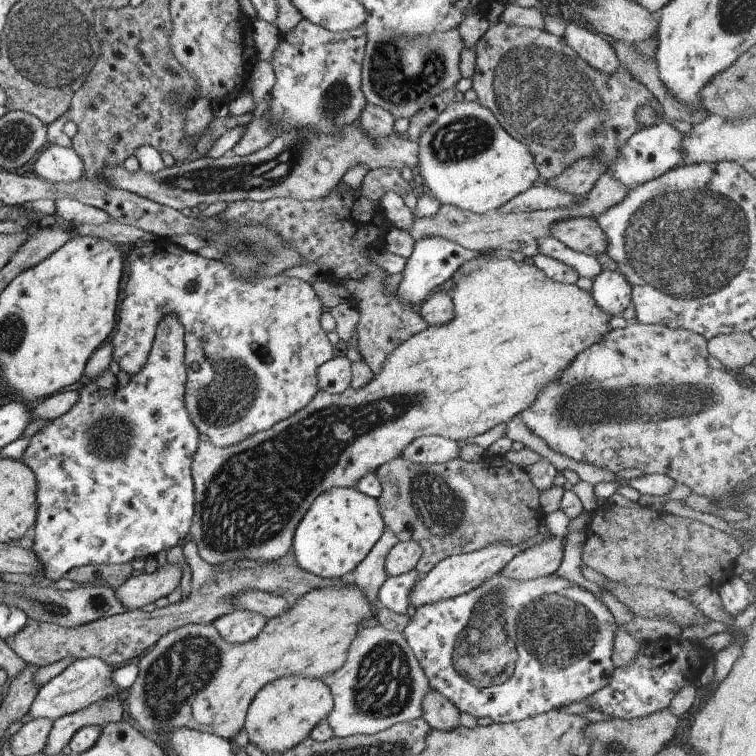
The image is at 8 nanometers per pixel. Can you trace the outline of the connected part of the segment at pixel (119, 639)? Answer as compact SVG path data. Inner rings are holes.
M194 540L187 542L182 551L185 562L192 570L191 592L186 600L181 600L177 604L168 604L164 608L155 608L153 612L144 612L141 609L126 611L76 626L76 628L30 619L18 634L6 640L8 646L18 658L34 666L46 666L62 658L85 659L86 657L99 658L108 666L120 666L120 664L126 664L128 660L138 658L142 652L146 652L146 648L154 646L162 636L180 626L208 624L219 616L232 613L234 611L232 600L236 594L242 594L248 590L262 590L262 592L278 594L293 604L300 596L304 596L314 588L328 586L342 588L346 585L346 580L322 578L301 569L298 565L288 566L288 564L276 562L268 566L263 564L258 568L232 568L228 572L216 572L214 566L202 560Z

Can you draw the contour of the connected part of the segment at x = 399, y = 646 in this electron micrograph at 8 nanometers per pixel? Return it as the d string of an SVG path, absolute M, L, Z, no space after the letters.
M376 624L370 628L361 629L348 650L348 658L344 666L321 678L330 688L334 708L328 714L326 722L332 728L334 737L373 735L386 730L396 723L408 722L422 717L422 698L431 690L414 651L410 648L403 632L392 632L385 625Z

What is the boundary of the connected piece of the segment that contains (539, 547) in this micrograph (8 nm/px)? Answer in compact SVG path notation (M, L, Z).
M552 536L540 544L532 544L516 554L500 571L506 578L514 580L532 580L552 575L558 570L564 557L562 538Z

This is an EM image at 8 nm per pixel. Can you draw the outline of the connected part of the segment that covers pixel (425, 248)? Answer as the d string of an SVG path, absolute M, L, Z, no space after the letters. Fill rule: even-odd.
M426 236L422 240L418 240L414 243L414 249L412 255L406 262L406 268L402 273L402 280L398 284L397 294L402 298L402 302L408 302L414 306L418 306L424 299L430 295L430 292L449 280L451 276L454 276L454 272L468 260L478 257L480 254L472 252L452 242L452 240L446 240L442 236Z

